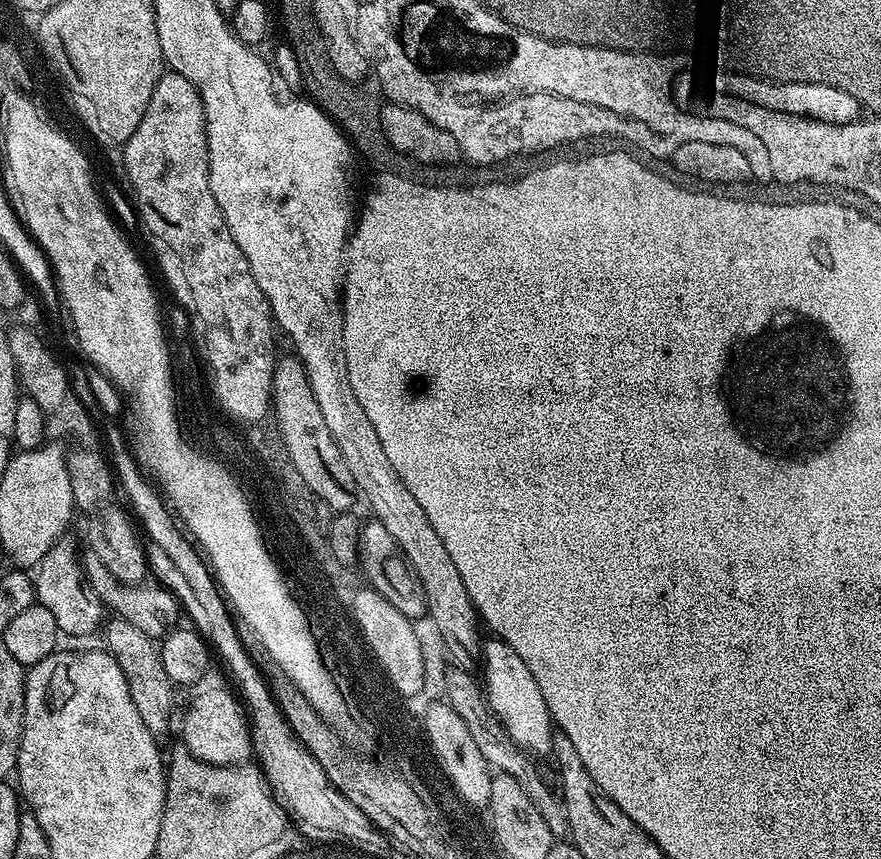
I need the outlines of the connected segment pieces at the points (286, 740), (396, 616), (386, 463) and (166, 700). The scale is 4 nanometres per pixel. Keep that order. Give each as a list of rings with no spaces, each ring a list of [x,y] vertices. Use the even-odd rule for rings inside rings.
[[[222,644],[221,663],[225,663],[231,670],[236,682],[240,686],[239,695],[243,700],[243,708],[247,713],[247,720],[250,723],[252,733],[252,750],[255,763],[268,782],[278,782],[276,792],[294,792],[294,796],[283,796],[280,807],[288,813],[293,821],[311,821],[320,828],[348,827],[348,823],[357,815],[357,810],[349,800],[344,797],[326,778],[326,770],[318,766],[318,758],[302,746],[300,739],[294,734],[290,722],[282,714],[276,699],[272,697],[268,689],[268,681],[259,674],[252,662],[244,662],[242,650],[238,650],[236,644]],[[282,780],[282,786],[280,785]],[[286,788],[286,790],[284,790]]]
[[[364,586],[361,592],[357,591],[353,598],[353,609],[359,616],[360,624],[364,626],[364,633],[380,653],[380,659],[388,665],[393,679],[391,687],[398,686],[404,689],[404,692],[417,692],[422,690],[426,685],[424,683],[424,666],[422,648],[415,638],[412,629],[413,621],[403,616],[382,594],[373,592],[371,587]]]
[[[348,424],[348,428],[356,428],[356,432],[360,432],[360,436],[344,436],[344,440],[339,442],[344,444],[342,454],[350,466],[352,479],[358,482],[358,488],[360,484],[361,494],[368,496],[368,504],[372,507],[371,515],[382,522],[390,538],[398,542],[398,546],[412,563],[412,568],[422,582],[422,590],[426,590],[428,615],[438,622],[449,653],[460,660],[466,659],[468,652],[479,653],[482,635],[480,636],[481,625],[478,623],[476,605],[472,603],[466,590],[462,574],[458,574],[458,566],[454,566],[446,546],[442,546],[442,538],[438,538],[434,526],[430,526],[426,510],[418,506],[418,498],[414,498],[414,494],[406,490],[402,478],[398,478],[398,474],[390,466],[390,458],[386,458],[386,450],[382,450],[377,432],[364,432],[368,424]]]
[[[112,618],[103,629],[106,651],[118,662],[122,674],[126,678],[126,686],[130,690],[130,698],[134,698],[134,706],[138,710],[138,718],[142,718],[142,726],[150,730],[150,734],[163,738],[172,728],[172,691],[174,685],[170,674],[166,674],[166,666],[162,666],[160,649],[157,641],[147,636],[138,626],[129,620]]]

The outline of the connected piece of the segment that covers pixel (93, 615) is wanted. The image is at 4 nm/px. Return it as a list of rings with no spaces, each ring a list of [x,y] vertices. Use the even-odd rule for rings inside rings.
[[[65,538],[59,544],[55,544],[46,554],[46,558],[40,561],[34,576],[36,599],[42,606],[46,606],[46,610],[50,610],[50,614],[54,614],[54,622],[58,622],[65,637],[88,636],[96,627],[101,627],[106,608],[99,594],[86,583],[81,557],[76,557],[76,548],[70,540]]]

